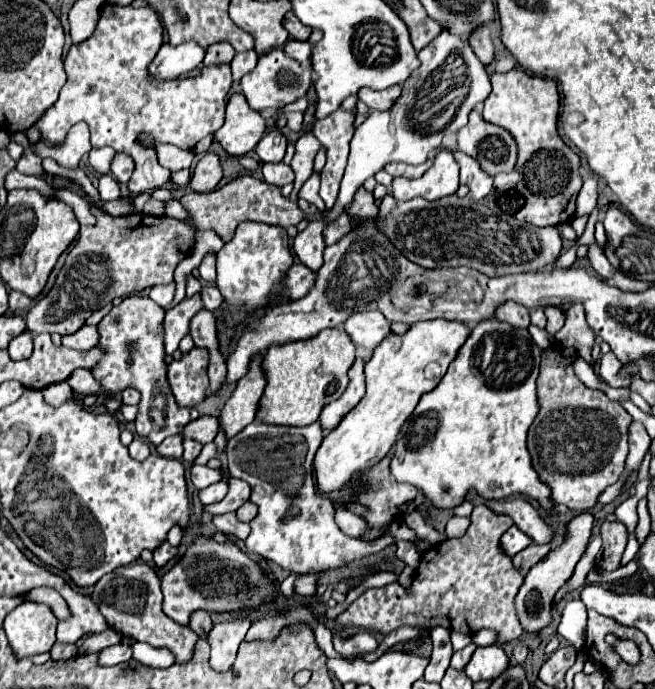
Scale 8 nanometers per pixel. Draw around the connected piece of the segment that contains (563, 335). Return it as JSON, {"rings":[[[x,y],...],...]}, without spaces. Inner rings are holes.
{"rings":[[[577,304],[565,310],[565,324],[559,332],[555,332],[555,342],[567,348],[575,348],[577,356],[585,362],[591,362],[591,348],[593,348],[595,334],[587,328],[583,308]]]}

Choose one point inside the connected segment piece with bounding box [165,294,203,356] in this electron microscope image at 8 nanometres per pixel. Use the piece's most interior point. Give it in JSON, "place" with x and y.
{"place":[177,318]}

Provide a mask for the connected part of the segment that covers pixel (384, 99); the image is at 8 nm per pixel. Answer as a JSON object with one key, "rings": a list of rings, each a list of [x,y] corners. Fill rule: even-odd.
{"rings":[[[391,86],[381,92],[375,92],[371,88],[361,88],[357,96],[361,102],[369,106],[369,110],[389,110],[395,104],[395,100],[401,96],[401,86]]]}

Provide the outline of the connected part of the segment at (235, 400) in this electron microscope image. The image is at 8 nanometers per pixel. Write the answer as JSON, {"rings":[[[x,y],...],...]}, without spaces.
{"rings":[[[255,356],[249,374],[237,382],[233,396],[221,412],[221,426],[227,438],[235,436],[255,420],[255,408],[259,404],[259,396],[263,394],[263,372],[259,372],[261,360],[263,356]]]}

